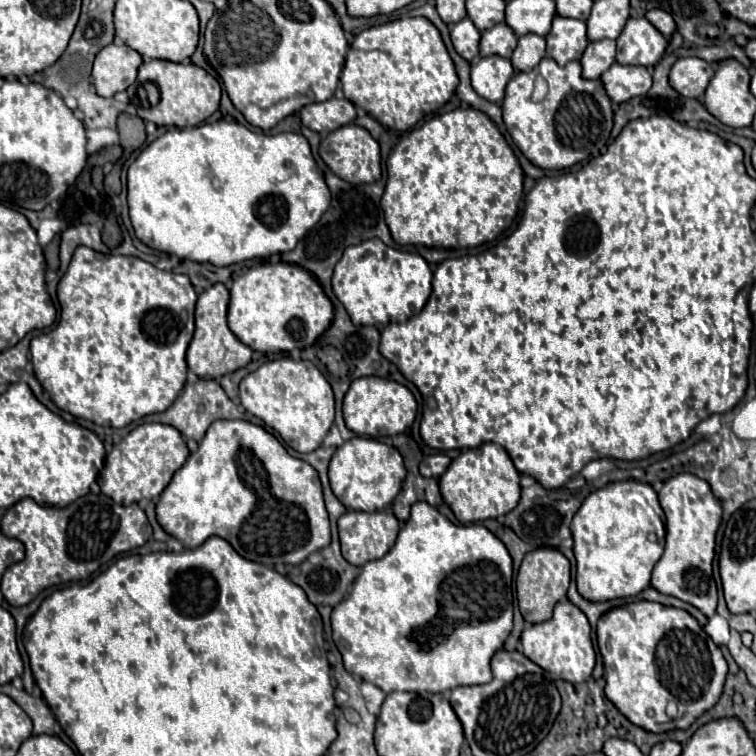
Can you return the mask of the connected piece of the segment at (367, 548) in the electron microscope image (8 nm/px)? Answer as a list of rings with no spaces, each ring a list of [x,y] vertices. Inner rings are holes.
[[[347,511],[343,517],[339,517],[339,539],[341,539],[343,557],[357,567],[361,567],[367,561],[381,559],[395,545],[399,529],[401,527],[397,517],[389,511],[375,511],[375,513]]]

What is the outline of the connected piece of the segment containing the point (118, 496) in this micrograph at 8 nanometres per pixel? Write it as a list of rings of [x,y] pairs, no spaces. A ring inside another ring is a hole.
[[[143,423],[135,427],[105,459],[105,467],[99,473],[101,491],[119,505],[131,505],[141,499],[155,499],[169,485],[173,473],[187,461],[189,449],[183,435],[163,423]]]

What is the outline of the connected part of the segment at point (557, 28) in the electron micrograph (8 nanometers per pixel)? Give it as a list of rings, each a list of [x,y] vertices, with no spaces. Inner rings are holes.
[[[557,15],[553,19],[553,29],[547,33],[545,39],[547,39],[547,55],[551,55],[559,65],[567,65],[573,59],[579,59],[583,55],[583,49],[589,45],[585,21],[569,19],[569,17],[561,17],[561,15]]]

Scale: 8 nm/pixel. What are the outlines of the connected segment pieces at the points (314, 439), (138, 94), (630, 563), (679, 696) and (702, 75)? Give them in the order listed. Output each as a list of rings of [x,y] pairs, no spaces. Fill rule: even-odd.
[[[283,357],[263,363],[257,371],[243,377],[239,383],[239,397],[245,411],[253,413],[277,431],[283,441],[299,453],[315,451],[323,443],[335,419],[335,397],[331,385],[311,361]]]
[[[151,59],[139,67],[137,81],[127,89],[137,115],[159,127],[199,125],[219,109],[221,87],[215,77],[193,63],[173,63]]]
[[[641,481],[607,483],[585,497],[573,517],[571,533],[577,559],[577,589],[587,601],[635,597],[649,587],[651,571],[665,546],[663,516],[657,492]]]
[[[635,601],[615,607],[607,611],[597,623],[597,645],[605,663],[605,695],[633,725],[639,725],[647,731],[661,733],[675,729],[673,719],[665,719],[665,705],[669,699],[677,699],[681,707],[681,729],[687,729],[701,713],[715,705],[723,691],[727,661],[721,649],[703,631],[699,621],[683,609],[665,607],[651,601]]]
[[[683,57],[675,61],[669,73],[669,83],[677,93],[683,93],[685,97],[701,99],[713,73],[715,71],[707,61],[699,57]]]

